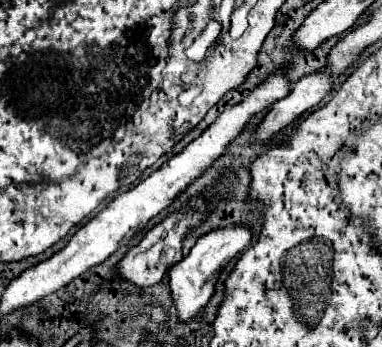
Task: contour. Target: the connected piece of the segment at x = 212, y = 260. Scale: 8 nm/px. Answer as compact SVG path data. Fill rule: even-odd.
M228 224L224 228L216 228L208 234L202 234L196 240L196 244L192 246L190 254L182 262L178 262L170 268L170 272L168 272L170 290L172 290L172 298L178 306L178 316L182 320L188 320L188 318L196 316L200 312L200 308L206 306L206 302L214 294L220 272L240 252L244 252L250 246L250 242L252 242L252 228L250 226L246 226L246 224Z

